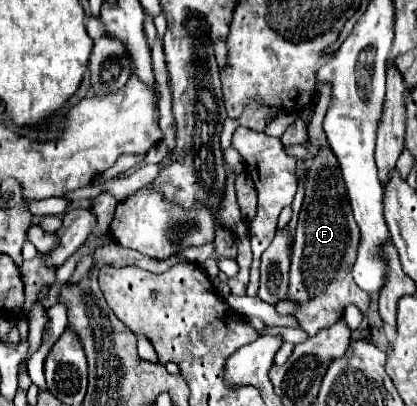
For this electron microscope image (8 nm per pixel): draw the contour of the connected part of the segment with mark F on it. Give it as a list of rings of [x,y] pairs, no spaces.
[[[331,149],[317,151],[305,183],[305,201],[297,223],[289,281],[289,297],[299,303],[295,317],[299,327],[311,337],[317,335],[317,331],[337,323],[347,305],[355,305],[363,315],[369,311],[369,293],[361,291],[351,275],[357,245],[359,227],[351,215],[339,163]]]

